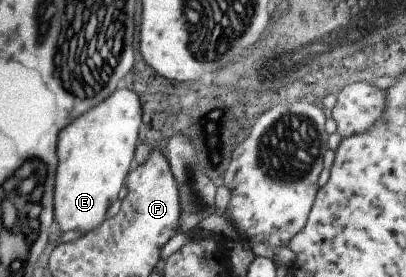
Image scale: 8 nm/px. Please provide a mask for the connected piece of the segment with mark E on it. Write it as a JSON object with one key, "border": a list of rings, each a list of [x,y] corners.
{"border":[[[128,88],[116,90],[108,100],[104,100],[104,104],[98,104],[96,108],[92,108],[90,112],[60,130],[57,136],[58,174],[54,190],[54,216],[64,233],[70,230],[86,234],[97,229],[106,220],[106,212],[110,205],[118,200],[118,194],[132,168],[134,152],[143,130],[140,100],[138,95]]]}

